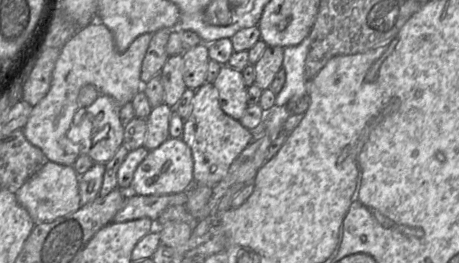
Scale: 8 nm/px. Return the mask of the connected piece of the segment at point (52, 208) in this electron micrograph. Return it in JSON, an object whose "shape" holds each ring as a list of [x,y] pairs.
{"shape":[[[48,161],[16,192],[18,203],[27,210],[35,225],[52,222],[77,211],[80,207],[79,175],[73,166]]]}

